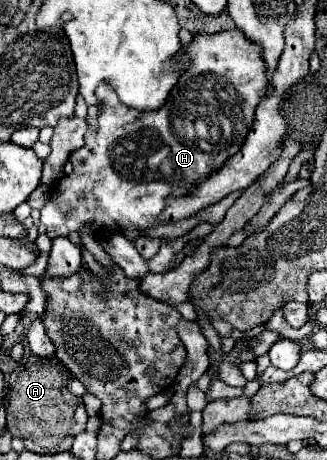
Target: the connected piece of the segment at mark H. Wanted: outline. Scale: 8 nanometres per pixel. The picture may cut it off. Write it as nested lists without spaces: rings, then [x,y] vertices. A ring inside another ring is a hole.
[[[232,29],[214,35],[196,35],[192,45],[186,47],[186,53],[190,55],[192,67],[182,73],[170,91],[168,101],[156,111],[136,111],[126,107],[106,83],[96,89],[96,97],[102,105],[88,107],[86,145],[70,155],[74,171],[54,185],[50,201],[40,211],[40,223],[46,227],[50,239],[68,237],[84,223],[96,223],[100,227],[120,229],[130,241],[134,241],[142,235],[144,227],[156,227],[160,223],[158,215],[162,213],[168,195],[186,195],[198,179],[220,169],[228,157],[240,151],[254,123],[254,111],[268,85],[262,47],[246,39],[240,29]]]

